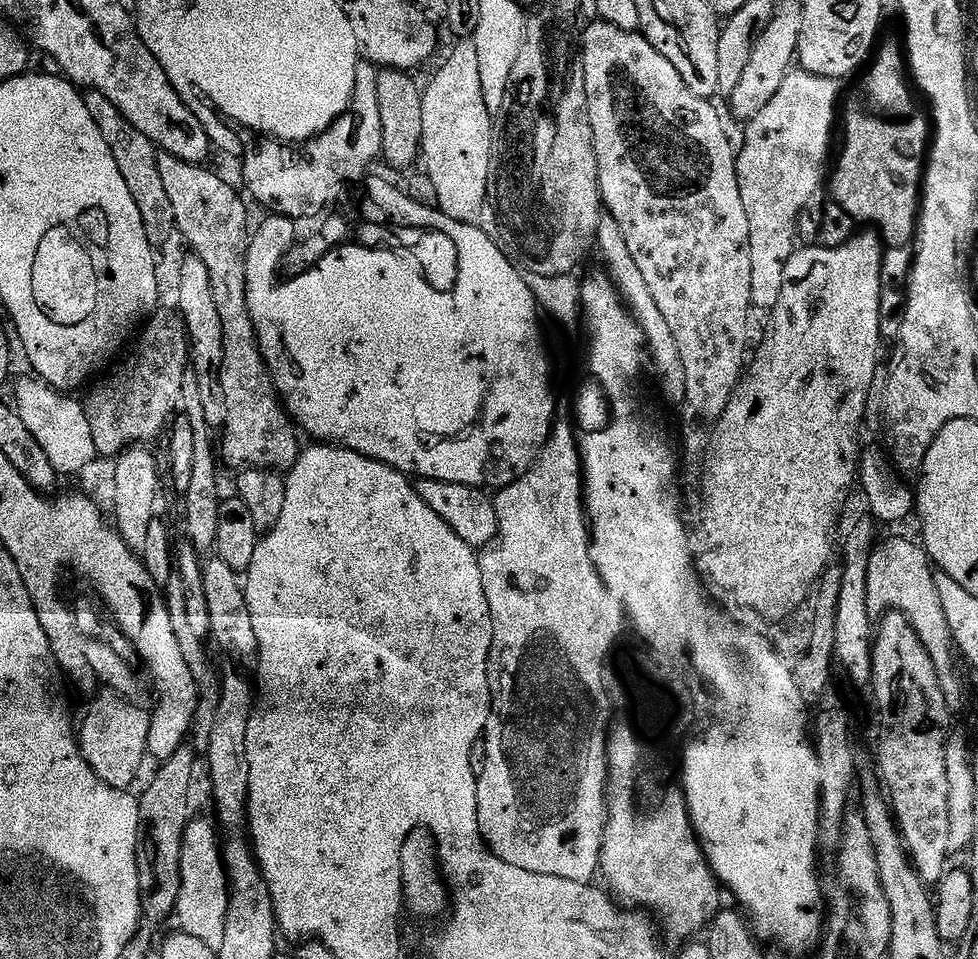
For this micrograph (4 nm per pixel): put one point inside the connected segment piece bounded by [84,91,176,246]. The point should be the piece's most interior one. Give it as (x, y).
(137, 157)

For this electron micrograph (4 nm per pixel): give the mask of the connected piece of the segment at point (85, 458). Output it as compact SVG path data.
M39 378L20 380L16 384L16 412L26 422L26 430L38 438L38 446L46 450L46 458L56 467L57 473L80 473L87 464L98 456L94 446L94 434L90 430L85 405L71 400L71 395L57 390L51 384L45 384Z

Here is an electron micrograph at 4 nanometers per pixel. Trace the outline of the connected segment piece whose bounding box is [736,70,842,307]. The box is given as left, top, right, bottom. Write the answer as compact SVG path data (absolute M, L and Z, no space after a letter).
M793 70L793 71L789 72L788 77L784 79L784 81L782 82L782 86L778 86L778 94L774 94L774 98L770 98L770 102L766 102L766 106L763 107L762 110L758 110L758 114L755 116L755 118L753 118L750 121L747 121L745 128L748 128L748 129L746 129L744 132L744 145L742 145L741 148L739 145L739 148L738 148L738 155L736 158L736 173L738 174L738 190L742 194L742 206L745 207L746 218L749 219L750 260L751 260L751 294L752 294L752 301L755 304L762 305L764 307L769 307L771 305L776 304L778 302L778 298L781 296L782 279L783 279L783 275L785 274L785 270L786 270L786 262L789 261L789 258L792 256L792 253L796 249L796 242L794 242L793 239L796 236L796 220L798 218L798 214L803 210L804 206L811 200L812 195L814 195L815 192L819 190L820 183L822 183L823 180L825 183L825 180L826 180L826 168L825 168L825 172L824 172L824 163L826 163L828 160L828 147L830 147L832 144L832 127L834 127L835 124L837 127L837 124L838 124L838 104L837 104L837 108L836 108L836 99L838 99L838 98L839 98L839 100L841 99L842 92L840 94L840 87L841 87L841 85L839 83L837 83L837 81L831 80L830 77L828 77L828 76L815 76L813 74L813 72L806 72L803 70Z

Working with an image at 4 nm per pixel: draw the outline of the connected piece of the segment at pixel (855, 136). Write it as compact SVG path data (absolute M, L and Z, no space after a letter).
M852 108L852 116L842 116L844 145L836 160L836 169L831 169L831 199L838 207L853 217L856 222L866 220L882 237L888 248L907 248L917 239L918 217L922 207L922 181L926 171L926 157L930 151L930 120L912 120L912 124L880 124L880 120L868 120Z

